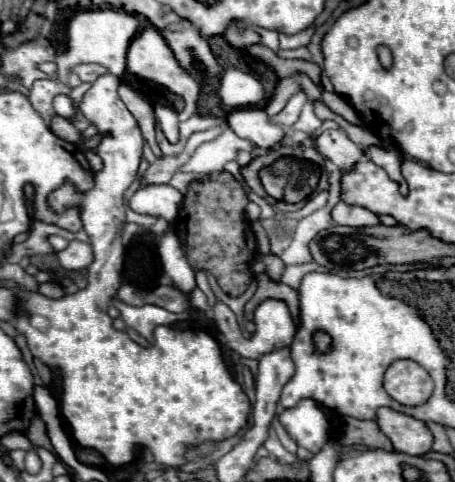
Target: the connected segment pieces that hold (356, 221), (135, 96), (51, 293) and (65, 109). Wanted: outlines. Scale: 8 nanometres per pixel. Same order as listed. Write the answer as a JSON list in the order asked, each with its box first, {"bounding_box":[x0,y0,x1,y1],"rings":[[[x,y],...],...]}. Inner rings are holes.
[{"bounding_box":[332,202,380,226],"rings":[[[338,202],[332,210],[332,218],[336,224],[344,224],[344,226],[374,226],[380,224],[378,214],[374,214],[372,210],[358,206],[358,204],[346,204],[346,202]]]},{"bounding_box":[118,82,162,158],"rings":[[[124,82],[120,84],[118,94],[120,94],[120,98],[124,100],[124,104],[128,106],[128,110],[136,116],[136,120],[138,120],[138,124],[140,124],[140,130],[142,130],[142,134],[148,138],[148,142],[150,142],[154,154],[156,154],[158,158],[162,158],[160,146],[156,144],[156,140],[152,140],[152,138],[156,138],[156,136],[154,136],[154,132],[156,132],[156,116],[154,116],[154,106],[152,106],[152,102],[148,102],[148,100],[146,100],[144,96],[140,96],[132,86],[128,86],[128,84],[124,84]]]},{"bounding_box":[38,282,64,298],"rings":[[[54,282],[40,284],[38,292],[40,292],[40,294],[44,294],[44,296],[48,296],[48,298],[62,298],[62,296],[64,296],[64,290],[62,290],[58,284],[54,284]]]},{"bounding_box":[54,94,74,118],"rings":[[[60,94],[60,96],[54,98],[54,110],[56,110],[56,114],[60,114],[64,118],[70,118],[74,114],[74,104],[72,104],[72,100],[68,96]]]}]

